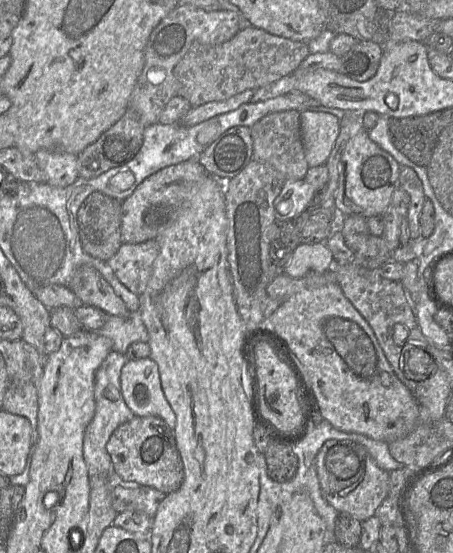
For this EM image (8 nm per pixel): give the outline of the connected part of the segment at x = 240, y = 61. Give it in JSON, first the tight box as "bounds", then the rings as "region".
{"bounds":[173,26,308,107],"region":[[[251,26],[239,30],[233,38],[219,45],[193,42],[173,73],[178,80],[178,95],[197,107],[271,84],[295,71],[308,55],[306,42],[292,41]]]}

